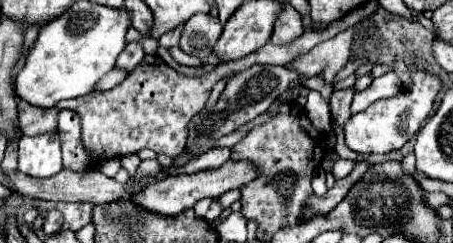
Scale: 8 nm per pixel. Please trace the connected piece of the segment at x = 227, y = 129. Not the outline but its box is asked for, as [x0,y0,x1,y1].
[186,64,296,160]

